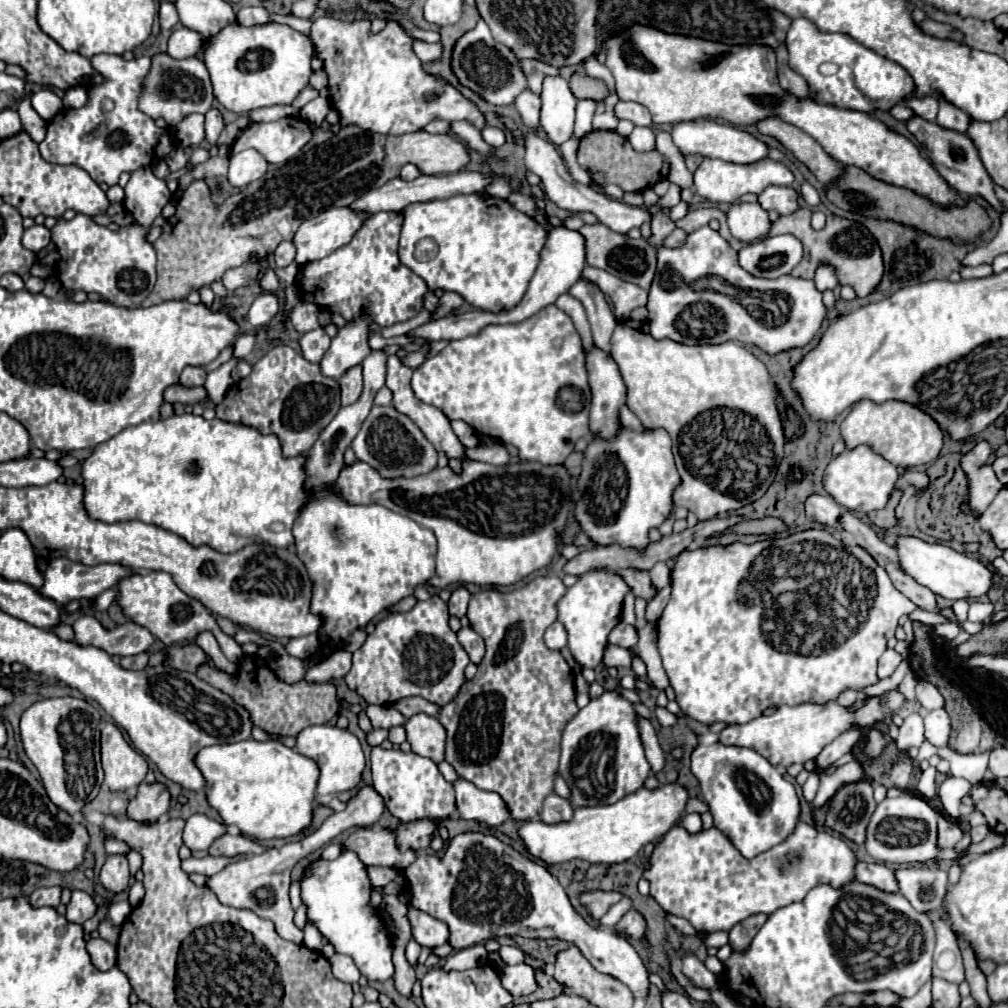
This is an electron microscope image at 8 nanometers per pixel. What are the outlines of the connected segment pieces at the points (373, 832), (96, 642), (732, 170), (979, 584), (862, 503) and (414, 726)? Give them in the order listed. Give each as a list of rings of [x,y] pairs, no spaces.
[[[370,826],[356,828],[346,840],[344,846],[354,850],[366,866],[388,866],[402,870],[416,860],[416,850],[408,848],[402,852],[396,842],[396,832],[390,826]]]
[[[82,614],[74,624],[74,642],[80,646],[96,646],[110,656],[132,656],[146,652],[154,642],[154,636],[138,626],[136,622],[126,622],[114,630],[106,630],[94,616]]]
[[[704,158],[702,164],[696,168],[694,172],[694,188],[696,194],[700,194],[702,198],[710,200],[710,202],[734,202],[736,198],[740,198],[742,194],[758,194],[762,192],[766,186],[790,186],[794,180],[792,172],[788,170],[786,164],[776,162],[772,158],[760,160],[758,164],[732,164],[732,162],[724,162],[718,158]]]
[[[900,538],[896,550],[898,550],[900,562],[902,562],[902,570],[906,574],[914,576],[914,580],[918,580],[918,584],[928,586],[934,594],[938,594],[942,598],[978,600],[980,596],[988,594],[992,590],[992,586],[996,584],[996,576],[986,564],[982,564],[976,558],[970,558],[966,554],[956,552],[950,546],[928,544],[928,542],[922,542],[918,538]]]
[[[860,444],[832,458],[832,462],[826,466],[826,472],[824,472],[824,488],[844,508],[852,512],[870,512],[870,510],[880,510],[886,506],[898,476],[900,474],[896,466],[892,466],[888,460],[876,454],[872,446]]]
[[[418,714],[406,720],[404,724],[412,752],[420,756],[430,756],[436,764],[446,758],[446,730],[444,726],[426,714]]]

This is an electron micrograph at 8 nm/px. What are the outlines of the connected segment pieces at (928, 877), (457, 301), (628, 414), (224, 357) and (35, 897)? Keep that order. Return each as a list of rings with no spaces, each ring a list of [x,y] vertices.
[[[908,866],[896,870],[896,880],[900,884],[900,894],[914,906],[914,910],[926,914],[930,910],[940,910],[942,898],[946,896],[948,878],[938,868]]]
[[[446,292],[446,294],[440,298],[440,302],[438,302],[436,310],[434,310],[434,312],[430,312],[430,314],[432,314],[432,320],[438,320],[438,318],[442,318],[442,316],[452,314],[452,312],[462,304],[462,302],[464,302],[464,300],[462,300],[462,296],[454,294],[454,292]]]
[[[624,404],[620,409],[620,418],[622,418],[622,424],[630,430],[636,430],[636,432],[644,432],[644,426],[642,422],[634,416],[634,413]]]
[[[234,345],[225,348],[213,362],[206,365],[206,372],[209,373],[229,361],[233,357],[233,349]]]
[[[60,886],[50,888],[36,888],[30,894],[30,904],[34,906],[58,906],[60,904]]]

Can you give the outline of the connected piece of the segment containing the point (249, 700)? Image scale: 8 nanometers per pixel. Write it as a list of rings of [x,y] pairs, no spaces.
[[[244,656],[238,662],[238,670],[234,674],[210,664],[200,664],[196,676],[206,680],[208,684],[214,684],[214,688],[234,696],[238,704],[246,704],[246,708],[250,708],[250,716],[254,716],[254,724],[270,734],[298,736],[306,726],[328,724],[340,712],[336,686],[332,682],[308,682],[306,678],[302,678],[296,684],[286,684],[268,668],[268,664],[260,656]]]

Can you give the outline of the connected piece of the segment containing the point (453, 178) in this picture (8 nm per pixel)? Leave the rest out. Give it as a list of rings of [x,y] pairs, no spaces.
[[[458,172],[458,174],[448,174],[448,176],[426,176],[420,174],[412,182],[404,182],[400,178],[394,178],[386,182],[382,188],[376,188],[374,192],[368,192],[362,196],[362,200],[356,200],[352,208],[358,210],[368,210],[368,212],[402,212],[408,204],[412,202],[428,202],[436,198],[448,198],[454,194],[464,194],[464,192],[482,192],[484,186],[490,182],[490,174],[480,174],[480,172]]]

